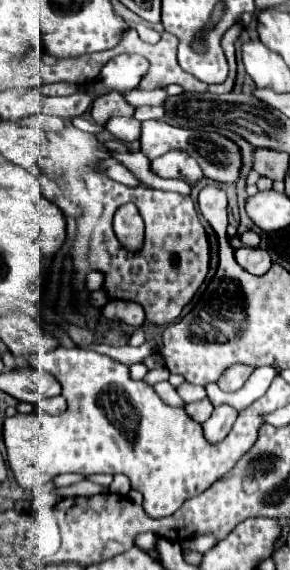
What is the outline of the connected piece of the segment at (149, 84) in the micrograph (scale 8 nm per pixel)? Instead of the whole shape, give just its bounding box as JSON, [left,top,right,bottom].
[103,23,243,93]

